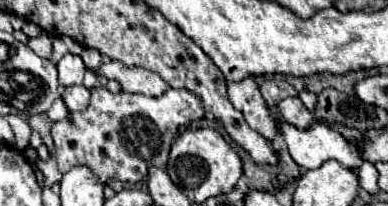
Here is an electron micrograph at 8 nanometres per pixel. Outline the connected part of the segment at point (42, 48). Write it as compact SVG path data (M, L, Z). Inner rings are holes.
M42 33L36 39L30 39L28 47L32 47L32 51L36 51L36 55L40 55L44 59L48 59L52 55L52 41L50 41L50 37L46 33Z

